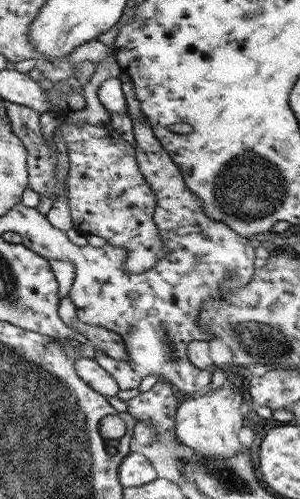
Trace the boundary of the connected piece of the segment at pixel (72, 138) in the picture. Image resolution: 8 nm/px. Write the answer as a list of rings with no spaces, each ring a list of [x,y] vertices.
[[[61,111],[58,115],[61,124],[55,129],[54,134],[60,136],[66,144],[66,152],[70,160],[66,197],[74,229],[84,235],[102,236],[109,245],[123,247],[128,252],[128,258],[124,264],[127,272],[140,273],[152,269],[156,266],[157,260],[168,255],[168,248],[164,246],[163,237],[160,236],[159,227],[155,223],[156,192],[141,173],[133,146],[125,140],[115,138],[105,128],[97,128],[87,123],[72,125],[67,120],[68,112],[66,111]]]

